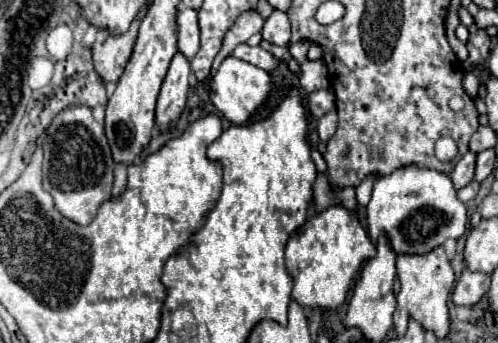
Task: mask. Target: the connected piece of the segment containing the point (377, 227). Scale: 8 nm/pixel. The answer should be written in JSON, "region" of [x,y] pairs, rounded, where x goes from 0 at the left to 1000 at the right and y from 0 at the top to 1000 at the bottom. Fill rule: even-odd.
{"region":[[[813,484],[793,496],[789,507],[761,513],[749,542],[745,583],[737,595],[737,671],[749,706],[757,706],[765,676],[777,676],[781,706],[793,735],[817,735],[817,741],[853,741],[853,729],[869,729],[869,717],[890,711],[898,694],[926,694],[938,659],[938,606],[918,577],[918,554],[910,554],[906,519],[898,507],[841,490],[841,484]],[[861,612],[861,624],[882,630],[882,653],[869,676],[861,676],[853,694],[825,700],[805,676],[805,647],[821,636],[833,618]]]}

